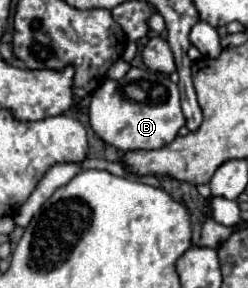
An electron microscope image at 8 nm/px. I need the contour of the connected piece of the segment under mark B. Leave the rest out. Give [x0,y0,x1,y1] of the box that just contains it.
[89,67,187,151]

